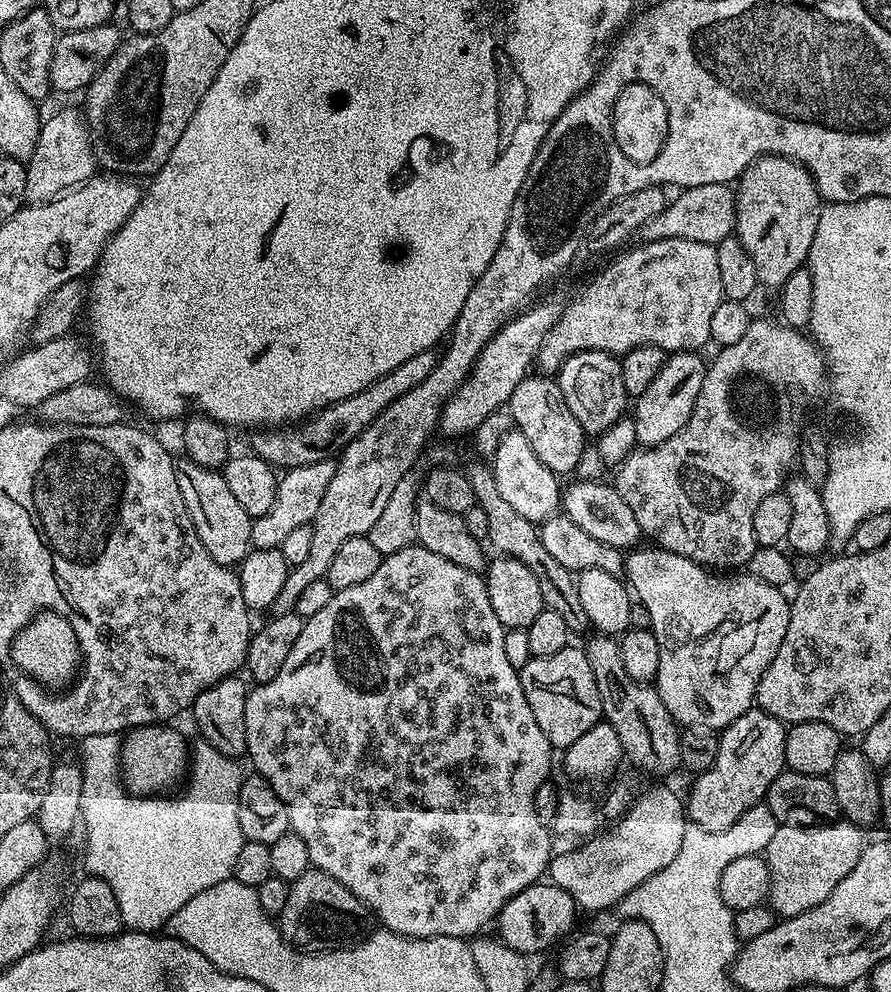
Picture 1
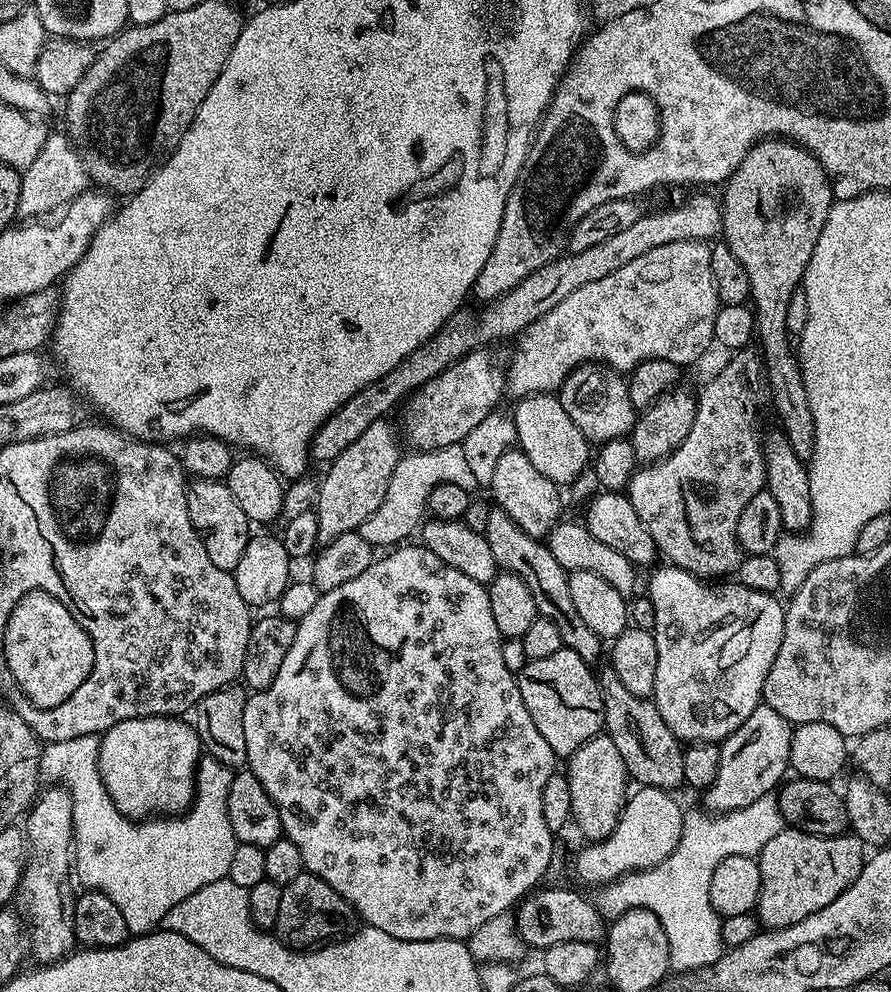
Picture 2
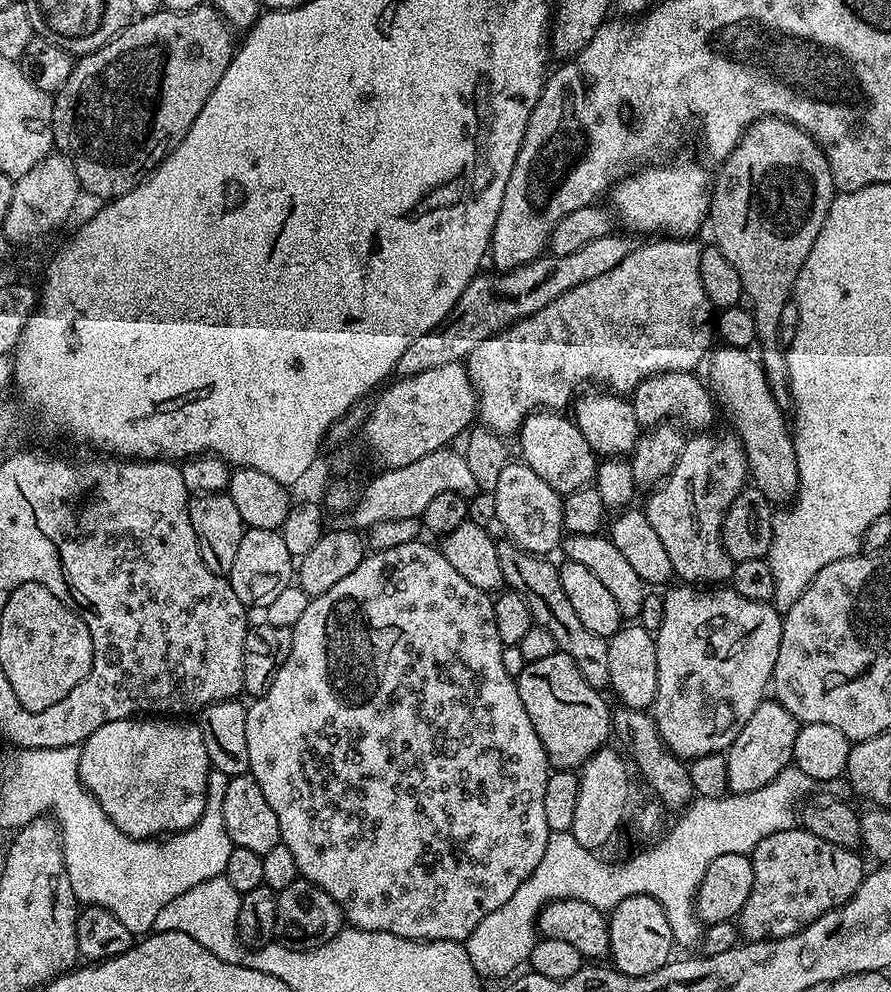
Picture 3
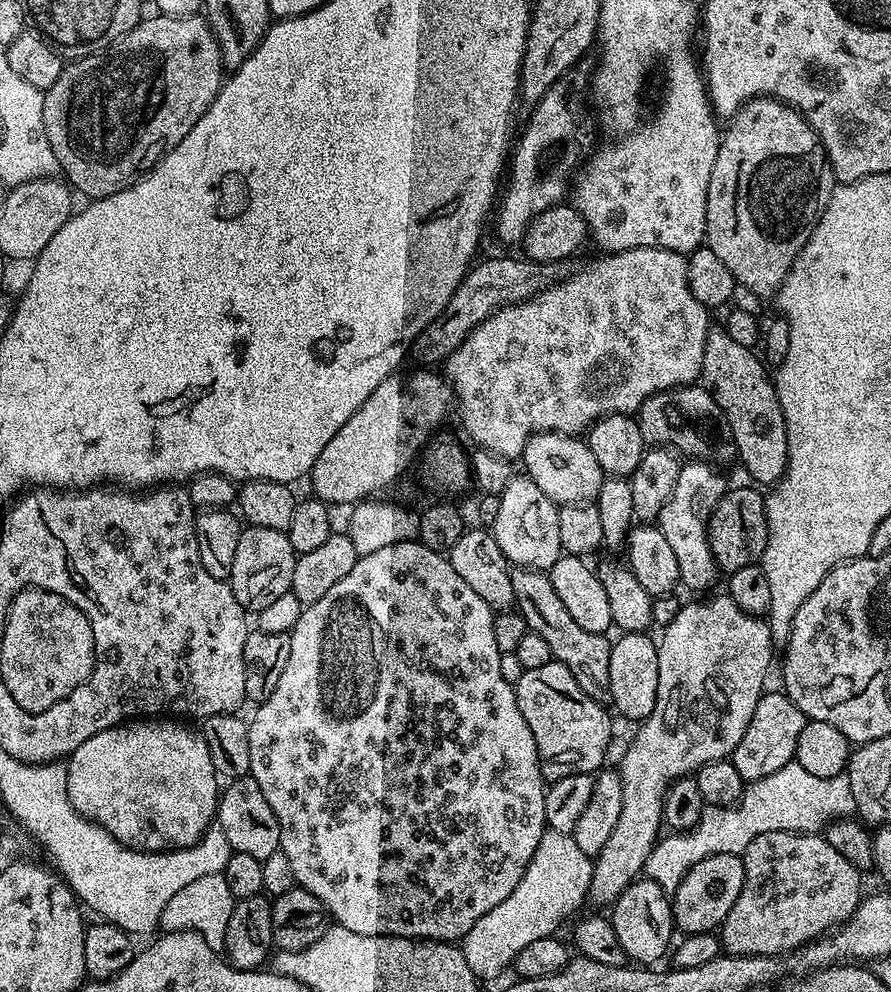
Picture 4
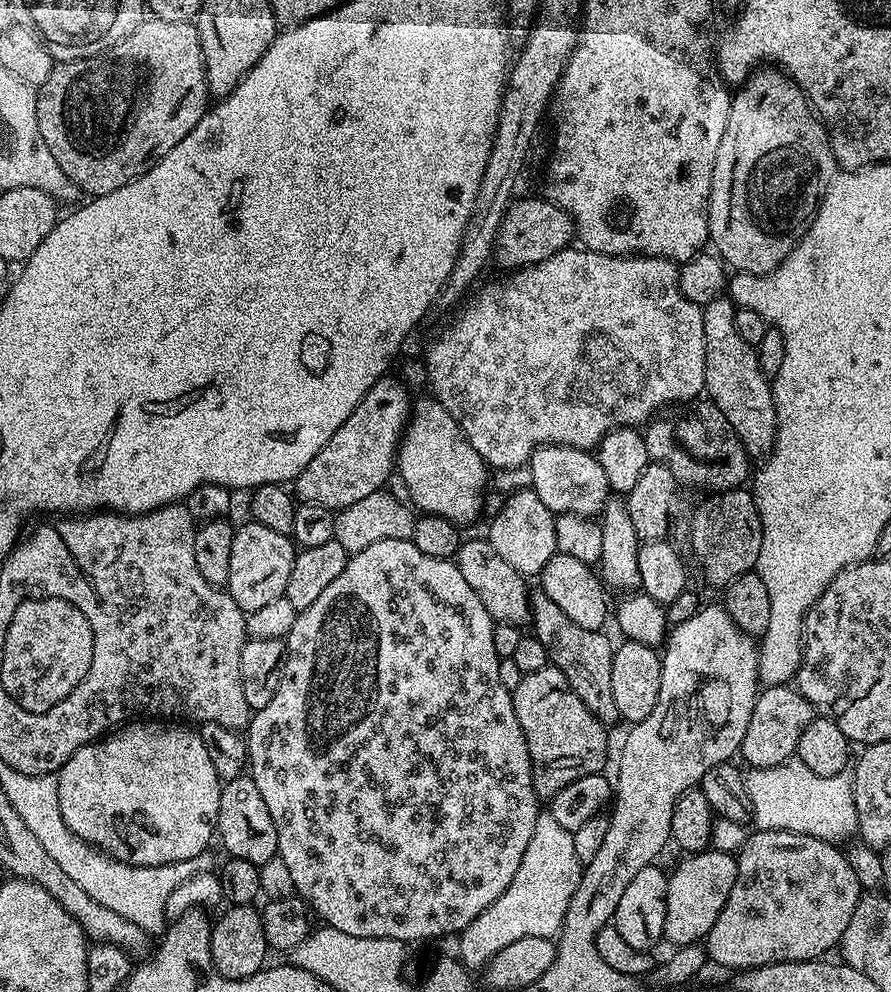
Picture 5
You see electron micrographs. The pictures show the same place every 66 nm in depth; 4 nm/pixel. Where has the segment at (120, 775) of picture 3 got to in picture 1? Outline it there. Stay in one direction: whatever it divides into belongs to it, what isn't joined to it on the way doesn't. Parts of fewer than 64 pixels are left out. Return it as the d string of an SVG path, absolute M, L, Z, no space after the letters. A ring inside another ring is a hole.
M147 724L144 728L133 728L123 737L120 745L120 775L129 793L138 796L155 796L167 793L176 783L185 779L190 768L190 744L184 741L172 726Z

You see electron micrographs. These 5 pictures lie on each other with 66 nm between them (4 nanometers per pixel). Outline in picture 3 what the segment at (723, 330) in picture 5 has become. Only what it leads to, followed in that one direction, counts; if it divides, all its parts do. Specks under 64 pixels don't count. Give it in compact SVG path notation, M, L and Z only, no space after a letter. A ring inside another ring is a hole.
M727 346L718 348L711 353L707 361L706 380L719 405L722 404L732 418L731 427L740 437L748 459L751 483L758 490L762 490L762 494L766 494L772 505L791 505L796 499L798 490L798 458L794 450L789 421L788 424L784 421L785 409L778 406L770 390L764 365L749 349Z

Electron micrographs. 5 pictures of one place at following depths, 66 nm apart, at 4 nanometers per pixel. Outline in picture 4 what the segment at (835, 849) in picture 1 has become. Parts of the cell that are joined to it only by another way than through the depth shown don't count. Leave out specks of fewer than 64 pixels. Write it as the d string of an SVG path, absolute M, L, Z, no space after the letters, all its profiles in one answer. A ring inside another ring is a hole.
M767 832L766 834L758 834L758 838L754 838L754 842L750 842L748 849L743 852L742 859L744 861L742 894L738 894L738 902L734 902L730 914L726 914L724 923L718 929L723 951L729 956L774 956L780 958L783 957L783 952L792 952L795 948L796 951L803 949L804 945L811 944L814 940L819 940L821 936L847 922L855 914L856 908L861 902L861 869L854 867L850 862L846 862L846 858L842 854L838 854L838 850L834 850L834 846L830 846L830 842L826 842L823 835L802 832Z

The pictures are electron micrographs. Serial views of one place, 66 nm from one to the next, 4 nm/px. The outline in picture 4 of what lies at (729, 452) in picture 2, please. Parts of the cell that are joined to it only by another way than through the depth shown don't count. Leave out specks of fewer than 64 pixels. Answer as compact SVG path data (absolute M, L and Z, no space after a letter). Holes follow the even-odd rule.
M688 462L683 465L678 474L678 482L674 482L674 490L662 506L658 527L666 534L666 542L674 550L680 571L680 584L688 587L696 594L704 594L708 587L721 575L722 569L716 564L714 554L708 541L708 523L718 502L729 491L730 484L724 481L724 476L716 468L711 468L704 462Z

